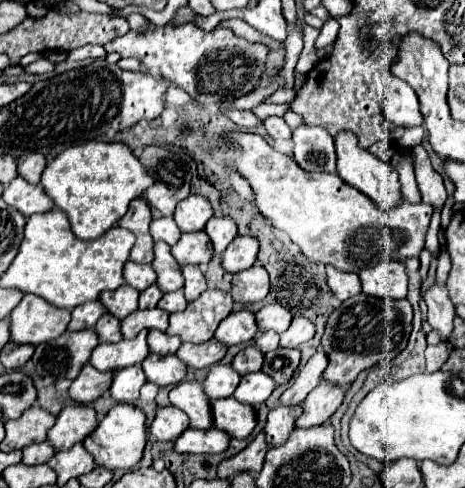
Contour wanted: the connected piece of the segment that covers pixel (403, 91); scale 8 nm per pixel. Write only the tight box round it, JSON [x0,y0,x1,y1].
[382,75,422,125]

